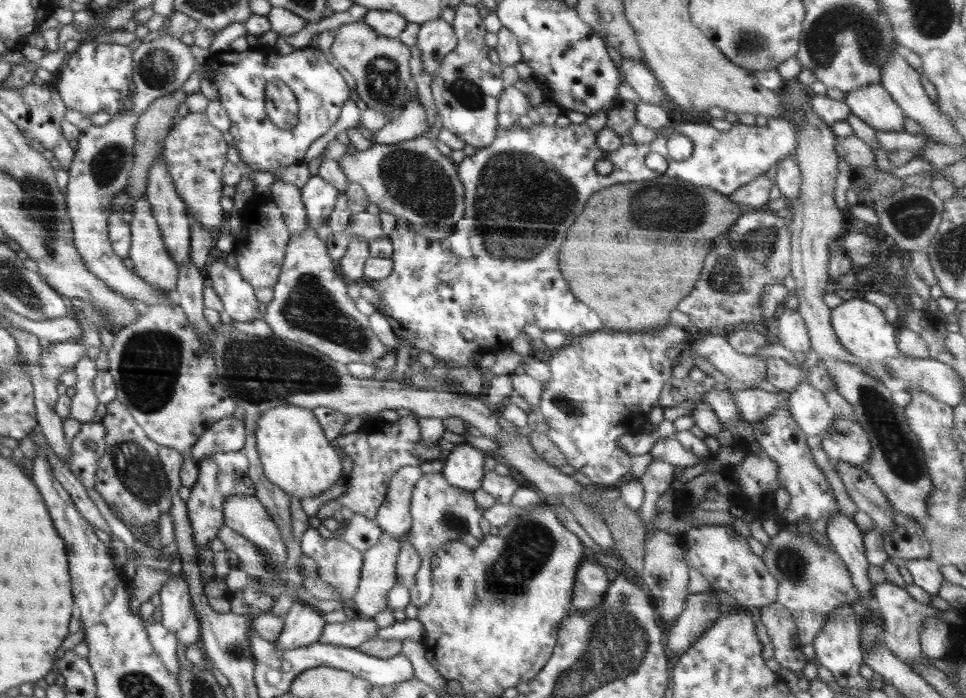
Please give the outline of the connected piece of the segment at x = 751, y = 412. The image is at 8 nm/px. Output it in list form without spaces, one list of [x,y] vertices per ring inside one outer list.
[[[745,389],[745,390],[731,390],[732,396],[734,396],[734,400],[736,400],[736,406],[738,406],[739,412],[742,412],[742,418],[744,420],[748,420],[748,422],[758,421],[758,419],[762,419],[762,417],[766,417],[766,415],[770,415],[772,411],[776,411],[776,409],[782,409],[782,407],[786,407],[786,409],[790,410],[790,404],[788,404],[788,395],[784,393],[771,393],[764,391],[763,389]]]

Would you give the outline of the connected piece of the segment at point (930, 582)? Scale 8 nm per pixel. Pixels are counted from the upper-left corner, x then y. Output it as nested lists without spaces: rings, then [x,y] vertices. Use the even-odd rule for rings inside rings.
[[[930,558],[908,560],[902,570],[915,586],[920,586],[930,595],[936,595],[944,582],[938,564]]]

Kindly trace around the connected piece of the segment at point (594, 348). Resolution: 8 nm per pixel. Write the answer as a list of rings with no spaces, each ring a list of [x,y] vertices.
[[[670,324],[653,331],[594,331],[580,338],[576,344],[555,350],[548,358],[550,381],[542,386],[542,394],[539,396],[539,409],[548,424],[546,436],[558,446],[572,468],[588,477],[591,486],[611,488],[621,483],[624,475],[639,480],[644,474],[650,456],[628,456],[628,452],[618,445],[618,438],[626,432],[637,432],[648,424],[650,410],[659,402],[664,384],[673,377],[670,350],[677,346],[684,347],[685,338],[685,329]]]

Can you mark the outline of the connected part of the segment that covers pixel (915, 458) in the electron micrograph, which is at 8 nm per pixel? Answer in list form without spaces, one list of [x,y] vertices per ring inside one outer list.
[[[826,357],[820,360],[828,376],[834,380],[838,394],[854,406],[852,419],[868,434],[872,453],[865,466],[867,474],[887,498],[889,504],[902,516],[924,524],[928,518],[928,496],[932,494],[932,478],[926,465],[926,456],[917,443],[916,434],[908,428],[904,407],[893,401],[886,385],[848,361]]]

